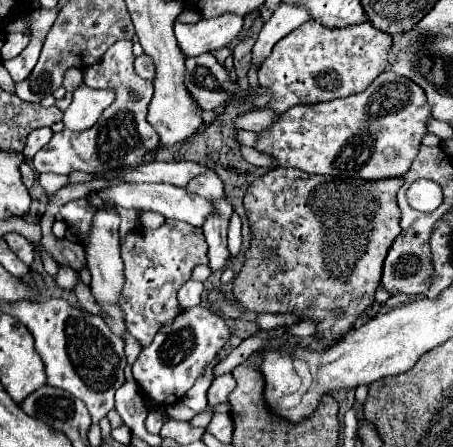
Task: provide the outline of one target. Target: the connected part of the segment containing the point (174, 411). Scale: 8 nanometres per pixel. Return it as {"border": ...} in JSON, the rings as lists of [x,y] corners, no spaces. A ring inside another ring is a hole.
{"border":[[[182,401],[166,407],[166,413],[168,413],[168,417],[178,419],[178,421],[190,421],[194,415],[198,415],[198,413],[194,413],[192,409],[186,409],[186,405],[184,405]]]}

